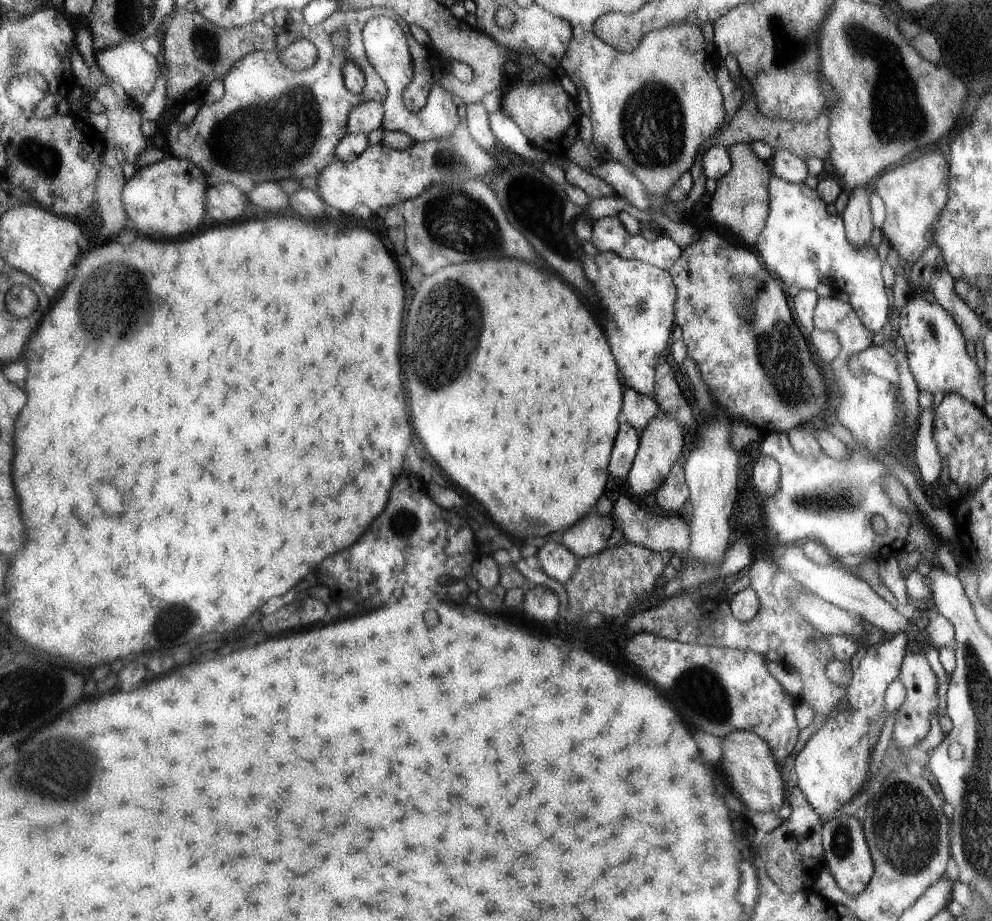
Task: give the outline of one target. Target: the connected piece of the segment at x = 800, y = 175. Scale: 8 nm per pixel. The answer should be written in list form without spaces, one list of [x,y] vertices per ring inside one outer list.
[[[783,150],[773,152],[771,158],[765,160],[765,168],[773,172],[773,178],[779,178],[787,184],[805,184],[805,178],[809,176],[805,164],[797,156]]]

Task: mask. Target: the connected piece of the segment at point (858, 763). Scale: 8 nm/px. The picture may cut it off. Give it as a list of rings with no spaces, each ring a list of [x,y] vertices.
[[[901,630],[899,634],[889,636],[881,644],[859,648],[849,662],[853,678],[845,696],[849,704],[847,710],[835,710],[795,756],[791,776],[795,778],[797,790],[803,794],[805,802],[817,816],[841,808],[845,802],[859,794],[859,786],[863,784],[863,780],[871,778],[867,770],[867,758],[871,746],[879,740],[883,728],[883,722],[879,720],[883,710],[883,694],[889,682],[899,678],[903,648],[907,644],[907,632]]]

